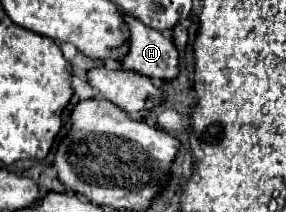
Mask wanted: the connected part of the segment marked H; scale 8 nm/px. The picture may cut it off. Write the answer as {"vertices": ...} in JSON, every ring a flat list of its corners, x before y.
{"vertices":[[126,16,126,24,130,28,130,52,122,60,122,66,152,80,176,80,180,74,180,62,172,38,144,26,132,16]]}

